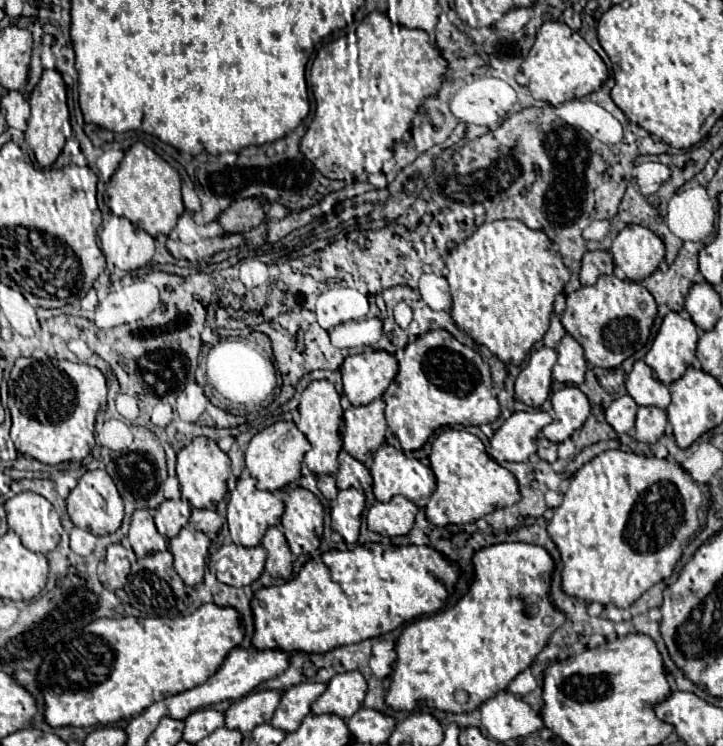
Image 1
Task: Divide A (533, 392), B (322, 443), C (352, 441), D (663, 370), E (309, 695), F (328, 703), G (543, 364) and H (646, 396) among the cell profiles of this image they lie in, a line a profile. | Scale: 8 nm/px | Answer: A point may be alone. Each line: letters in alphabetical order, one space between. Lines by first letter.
A G
B
C
D
E
F
H

